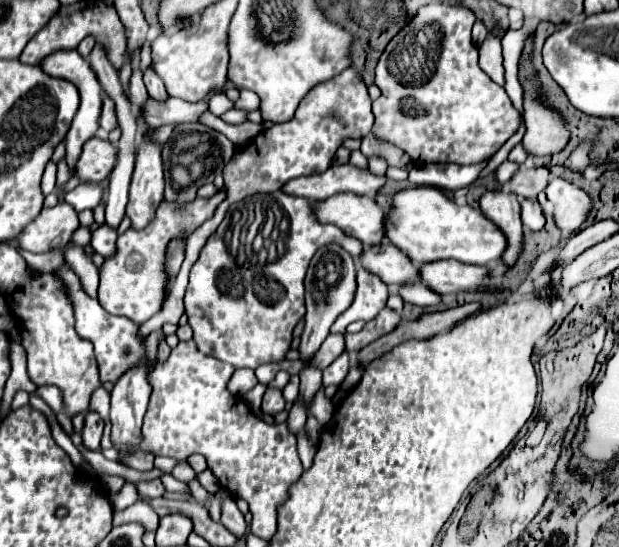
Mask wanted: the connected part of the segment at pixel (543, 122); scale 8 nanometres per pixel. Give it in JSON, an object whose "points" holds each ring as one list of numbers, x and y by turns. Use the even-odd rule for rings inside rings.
{"points":[[531,33,527,37,521,57,519,57,519,83,523,87,523,117,525,117,525,135,523,135,521,143,529,157,551,157,567,145,567,141,571,139,571,131,565,125,563,115,559,111,551,109,541,95,539,71,533,65,533,39,535,39,535,33]]}

